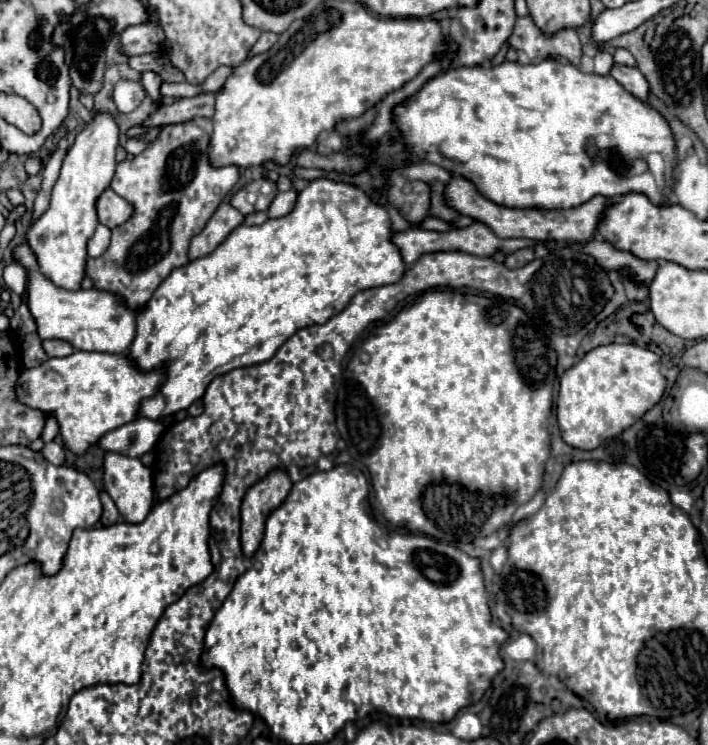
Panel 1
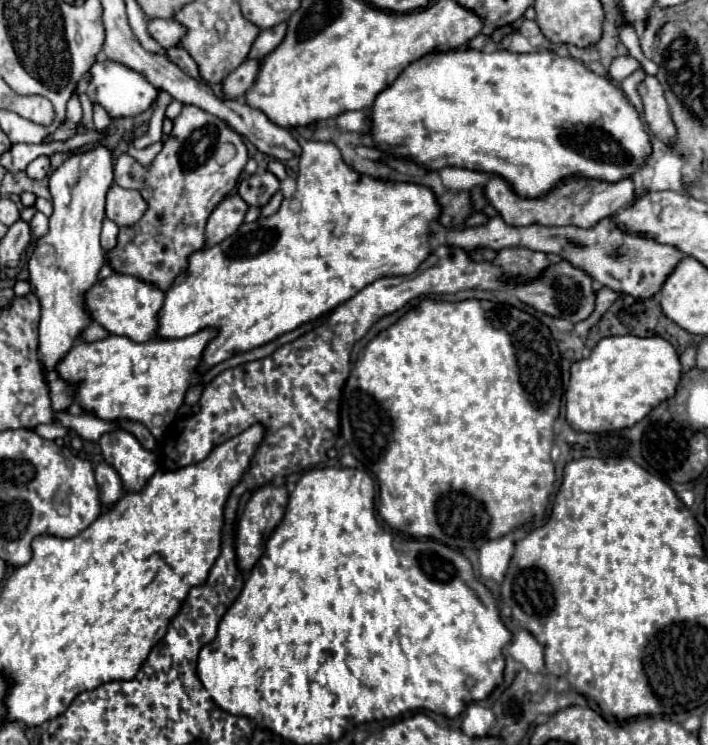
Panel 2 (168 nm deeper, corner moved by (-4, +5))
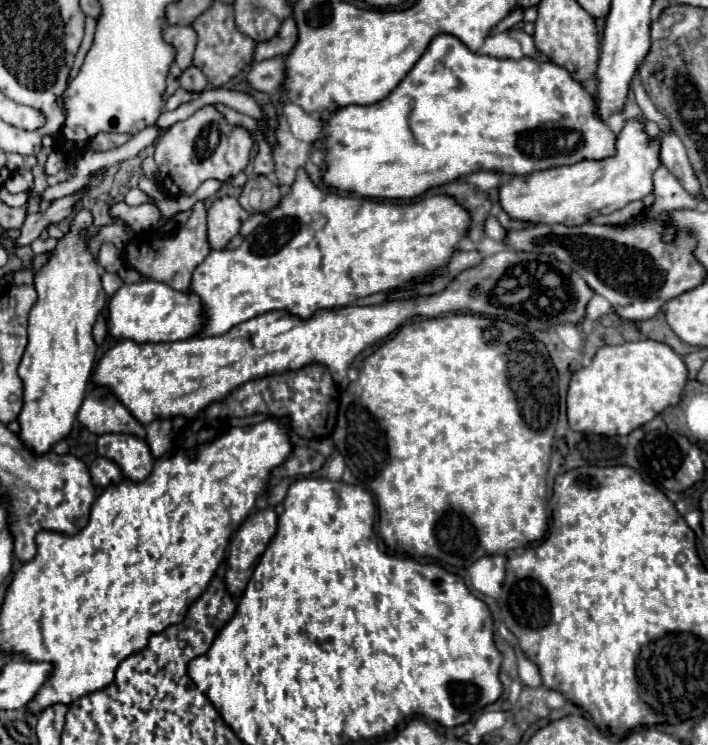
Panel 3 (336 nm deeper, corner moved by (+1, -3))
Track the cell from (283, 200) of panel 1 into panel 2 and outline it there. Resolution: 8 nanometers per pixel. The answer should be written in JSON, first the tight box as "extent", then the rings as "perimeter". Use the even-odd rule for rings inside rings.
{"extent":[261,192,283,216],"perimeter":[[[277,192],[277,194],[261,208],[261,216],[271,216],[271,214],[275,214],[275,212],[279,210],[279,206],[281,206],[281,200],[283,200],[283,192]]]}

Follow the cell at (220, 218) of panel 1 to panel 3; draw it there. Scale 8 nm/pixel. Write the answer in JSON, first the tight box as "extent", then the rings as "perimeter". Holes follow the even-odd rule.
{"extent":[208,196,250,250],"perimeter":[[[232,196],[216,200],[208,210],[208,240],[214,250],[222,250],[240,230],[242,220],[250,214]]]}

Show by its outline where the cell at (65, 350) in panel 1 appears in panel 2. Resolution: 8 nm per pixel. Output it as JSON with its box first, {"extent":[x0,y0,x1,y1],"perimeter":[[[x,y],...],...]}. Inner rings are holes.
{"extent":[81,322,107,342],"perimeter":[[[91,322],[91,324],[83,330],[83,334],[81,334],[81,338],[83,338],[85,342],[95,342],[95,340],[101,340],[101,338],[105,338],[105,336],[107,336],[107,330],[101,328],[97,322]]]}

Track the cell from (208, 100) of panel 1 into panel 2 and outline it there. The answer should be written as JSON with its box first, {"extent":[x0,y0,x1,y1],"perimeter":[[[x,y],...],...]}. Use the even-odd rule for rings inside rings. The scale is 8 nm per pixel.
{"extent":[221,60,259,100],"perimeter":[[[245,60],[237,70],[233,70],[221,82],[221,94],[223,94],[223,98],[227,98],[227,100],[241,98],[247,92],[247,88],[253,84],[253,80],[257,76],[257,68],[259,68],[257,60]]]}

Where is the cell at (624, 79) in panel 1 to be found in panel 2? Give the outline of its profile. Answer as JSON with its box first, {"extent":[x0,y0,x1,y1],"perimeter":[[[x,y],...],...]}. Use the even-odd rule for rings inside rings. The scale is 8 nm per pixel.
{"extent":[639,76,677,144],"perimeter":[[[645,76],[645,80],[639,84],[639,96],[643,100],[645,120],[649,128],[665,142],[671,144],[677,136],[675,124],[669,114],[669,106],[663,98],[663,88],[655,76]]]}

